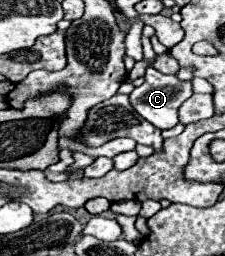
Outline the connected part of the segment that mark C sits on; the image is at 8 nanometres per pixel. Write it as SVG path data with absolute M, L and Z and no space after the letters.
M147 68L145 82L135 88L129 98L139 116L165 130L173 128L179 122L179 104L183 104L183 100L187 100L191 94L191 80L183 82L177 76L161 74L155 68Z

